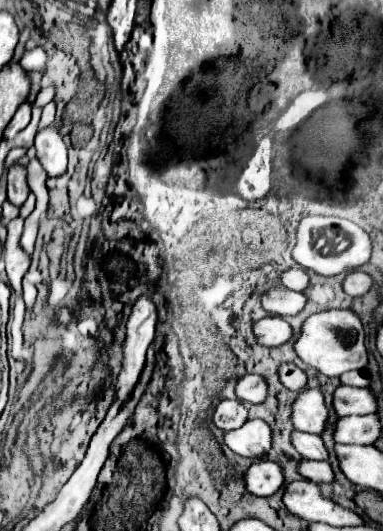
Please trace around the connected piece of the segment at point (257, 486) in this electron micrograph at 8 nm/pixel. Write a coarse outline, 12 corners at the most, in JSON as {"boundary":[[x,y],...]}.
{"boundary":[[259,460],[245,470],[247,492],[271,496],[283,484],[277,462]]}

